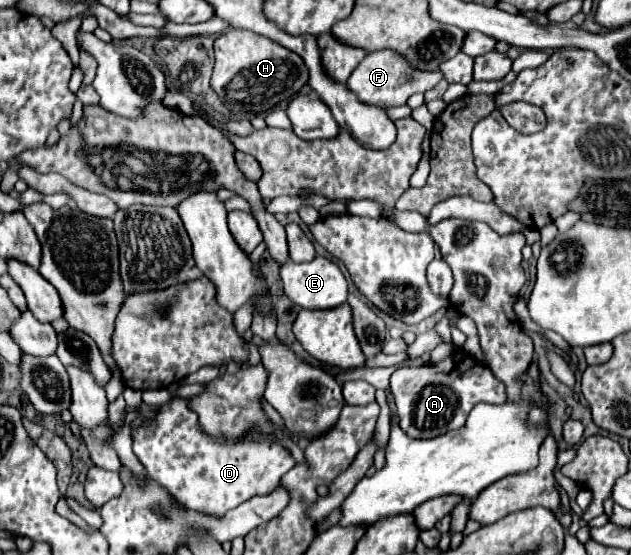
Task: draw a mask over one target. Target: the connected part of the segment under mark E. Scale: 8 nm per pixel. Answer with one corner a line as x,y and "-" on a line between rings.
317,255
309,263
287,261
285,265
281,265
281,279
283,279
285,295
303,309
331,309
347,301
347,281
341,269
331,259

